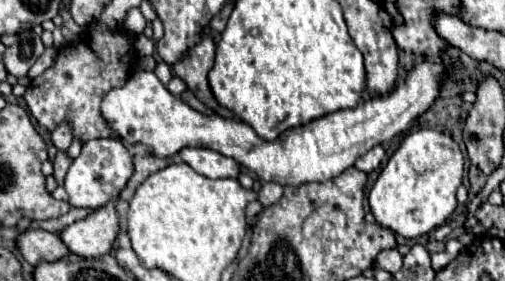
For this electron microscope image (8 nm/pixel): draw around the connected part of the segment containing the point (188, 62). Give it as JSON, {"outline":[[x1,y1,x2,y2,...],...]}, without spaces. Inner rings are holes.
{"outline":[[204,33,200,37,200,41,180,59,172,65,174,73,178,77,182,77,188,85,188,89,208,107,212,109,214,113,222,115,222,117,234,117,228,109,224,109,222,105,218,105,218,101,214,99,212,91,210,91,210,85,208,85,208,71,212,69,214,65,214,39]]}

